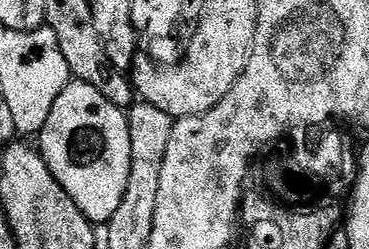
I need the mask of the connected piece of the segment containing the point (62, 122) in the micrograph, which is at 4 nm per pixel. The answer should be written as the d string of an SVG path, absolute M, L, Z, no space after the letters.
M72 80L57 95L57 103L53 103L53 111L49 111L49 119L45 119L45 127L37 134L37 148L43 154L43 162L49 171L61 183L61 187L77 203L77 207L85 214L87 220L96 227L106 226L113 219L117 207L121 207L121 199L125 199L125 187L129 183L131 170L131 140L127 126L127 114L118 109L97 87L89 87L81 80Z

